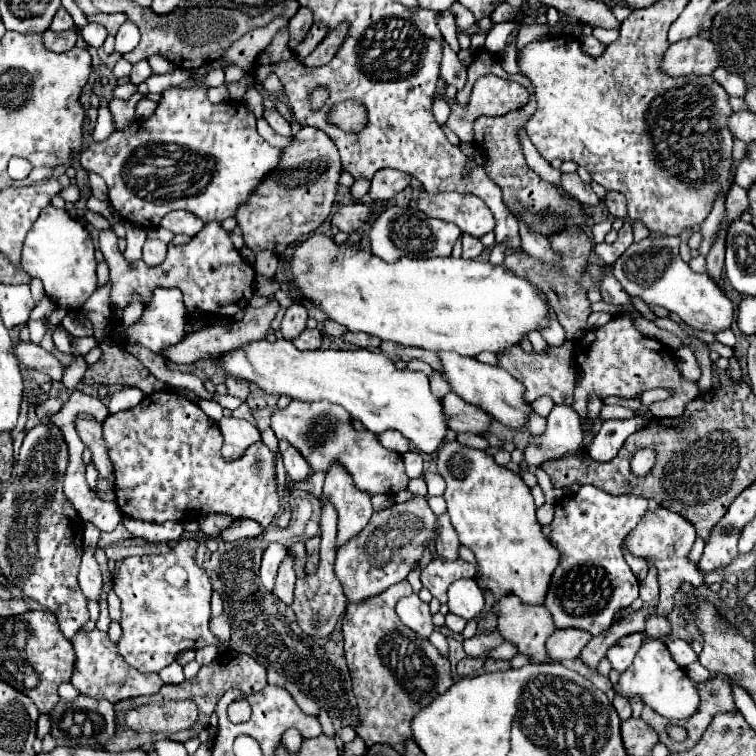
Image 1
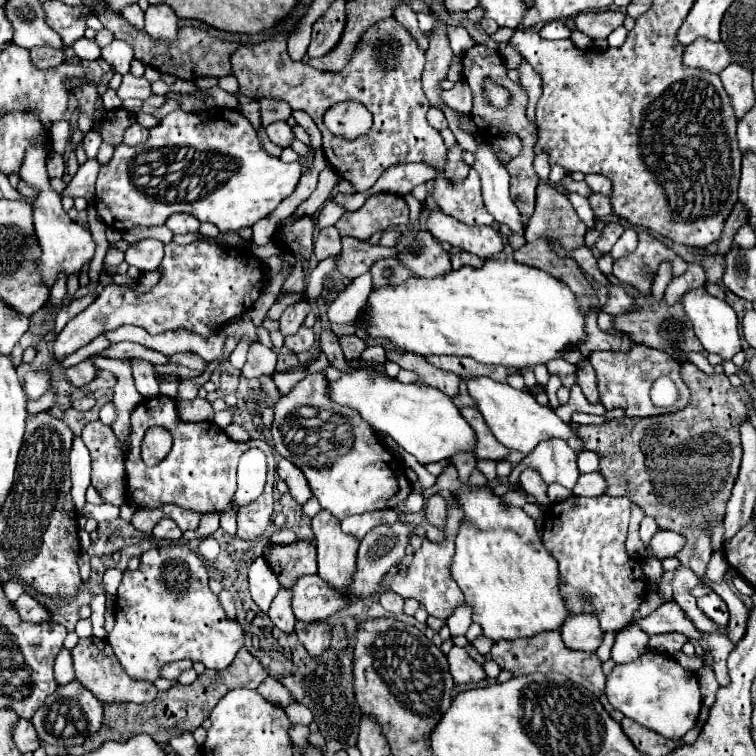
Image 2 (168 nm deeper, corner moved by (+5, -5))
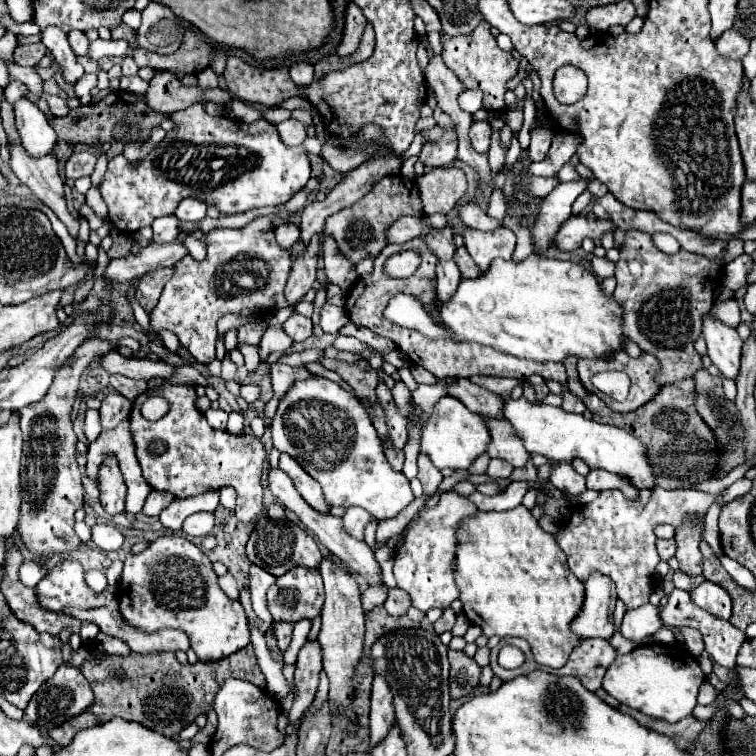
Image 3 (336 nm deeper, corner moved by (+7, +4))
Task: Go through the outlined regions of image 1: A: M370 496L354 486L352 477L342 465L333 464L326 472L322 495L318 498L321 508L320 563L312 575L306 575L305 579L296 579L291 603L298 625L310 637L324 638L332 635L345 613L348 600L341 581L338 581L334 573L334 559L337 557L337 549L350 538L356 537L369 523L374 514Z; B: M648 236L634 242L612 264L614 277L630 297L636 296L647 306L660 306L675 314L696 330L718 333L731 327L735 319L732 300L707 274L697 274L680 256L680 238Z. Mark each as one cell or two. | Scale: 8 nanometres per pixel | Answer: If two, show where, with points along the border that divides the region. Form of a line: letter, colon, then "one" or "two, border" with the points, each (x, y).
A: two, border (322, 495), (336, 510), (336, 545), (338, 547)
B: one

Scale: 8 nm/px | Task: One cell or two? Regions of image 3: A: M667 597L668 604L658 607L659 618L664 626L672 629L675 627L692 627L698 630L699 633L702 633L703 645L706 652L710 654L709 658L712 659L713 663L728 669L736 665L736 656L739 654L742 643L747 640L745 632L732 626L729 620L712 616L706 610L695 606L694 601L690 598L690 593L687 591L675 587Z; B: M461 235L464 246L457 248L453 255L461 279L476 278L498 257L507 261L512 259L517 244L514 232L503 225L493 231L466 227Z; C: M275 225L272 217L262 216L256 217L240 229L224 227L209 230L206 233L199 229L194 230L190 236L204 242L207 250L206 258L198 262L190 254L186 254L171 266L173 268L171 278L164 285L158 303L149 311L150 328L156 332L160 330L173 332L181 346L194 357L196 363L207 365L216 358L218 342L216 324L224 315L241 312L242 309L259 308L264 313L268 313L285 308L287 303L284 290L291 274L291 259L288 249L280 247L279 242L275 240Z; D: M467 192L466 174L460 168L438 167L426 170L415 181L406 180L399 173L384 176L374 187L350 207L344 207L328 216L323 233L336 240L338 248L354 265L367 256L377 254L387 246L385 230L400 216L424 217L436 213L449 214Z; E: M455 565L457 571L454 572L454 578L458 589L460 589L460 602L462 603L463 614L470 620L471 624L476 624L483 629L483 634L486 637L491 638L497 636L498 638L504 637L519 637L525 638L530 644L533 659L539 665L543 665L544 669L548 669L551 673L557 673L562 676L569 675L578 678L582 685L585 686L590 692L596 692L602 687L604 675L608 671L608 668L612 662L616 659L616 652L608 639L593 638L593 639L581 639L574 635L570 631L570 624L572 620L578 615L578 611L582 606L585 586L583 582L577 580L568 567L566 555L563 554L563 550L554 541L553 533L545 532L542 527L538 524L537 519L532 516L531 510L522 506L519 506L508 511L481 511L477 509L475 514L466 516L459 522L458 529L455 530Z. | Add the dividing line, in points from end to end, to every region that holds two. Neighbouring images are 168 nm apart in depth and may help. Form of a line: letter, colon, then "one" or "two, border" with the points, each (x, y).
A: one
B: two, border (464, 246), (472, 259), (480, 271)
C: one
D: two, border (415, 181), (419, 198), (424, 215)
E: two, border (581, 639), (570, 651), (565, 663), (550, 670)

